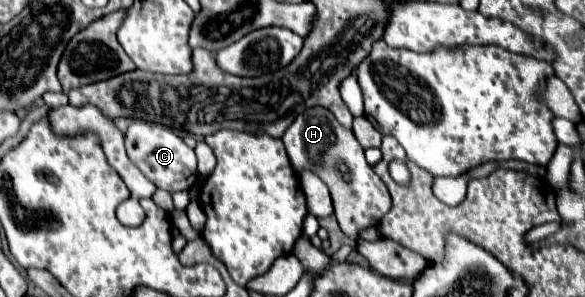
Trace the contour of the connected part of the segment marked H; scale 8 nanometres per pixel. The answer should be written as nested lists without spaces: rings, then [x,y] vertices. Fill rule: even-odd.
[[[316,106],[298,114],[282,140],[296,174],[302,174],[302,170],[314,170],[314,174],[326,182],[334,202],[334,216],[340,224],[340,230],[348,238],[358,240],[360,230],[376,226],[390,210],[390,194],[384,182],[366,162],[364,148],[358,144],[352,130],[346,130],[342,124],[338,124],[330,110]]]

